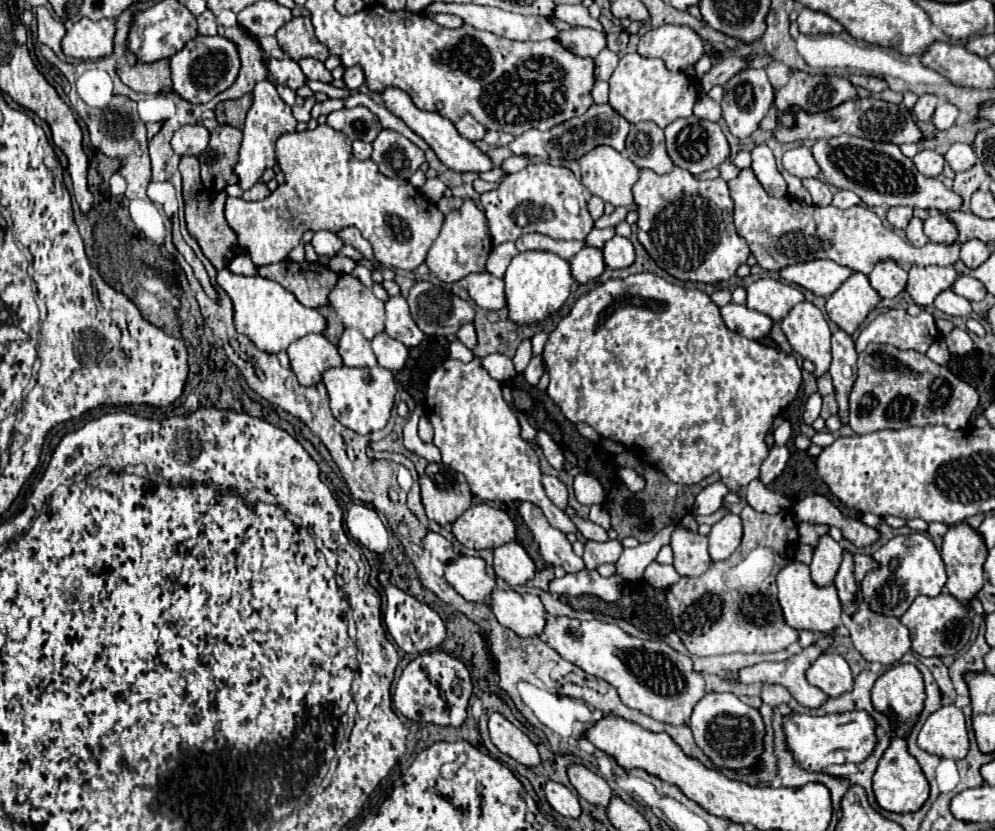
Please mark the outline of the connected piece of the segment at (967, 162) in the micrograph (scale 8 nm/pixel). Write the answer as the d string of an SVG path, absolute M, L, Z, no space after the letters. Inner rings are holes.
M955 143L955 145L951 145L951 149L945 153L945 161L951 165L953 171L967 171L967 169L971 169L971 165L977 163L977 157L975 157L971 145Z

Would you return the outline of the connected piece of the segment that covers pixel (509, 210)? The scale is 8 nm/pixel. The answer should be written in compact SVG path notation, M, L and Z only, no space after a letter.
M533 163L523 171L507 175L499 189L483 193L481 203L489 219L493 245L515 241L525 233L543 233L553 239L585 239L593 229L593 219L587 211L591 193L575 179L567 167L551 163Z

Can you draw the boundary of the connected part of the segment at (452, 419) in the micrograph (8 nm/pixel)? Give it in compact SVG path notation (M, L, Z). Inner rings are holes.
M479 357L471 363L447 359L431 375L427 387L427 417L435 429L433 443L439 447L443 463L465 475L475 497L501 503L531 501L543 509L555 529L577 533L575 523L545 495L539 459L531 445L521 439L517 415L503 399L501 383L489 377Z

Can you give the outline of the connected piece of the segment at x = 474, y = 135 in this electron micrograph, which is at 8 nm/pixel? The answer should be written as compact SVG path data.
M469 113L463 115L463 117L455 123L455 127L457 127L457 131L459 131L465 139L469 139L469 141L479 141L479 139L483 139L483 135L485 135L485 127L483 127L479 121L475 121Z

